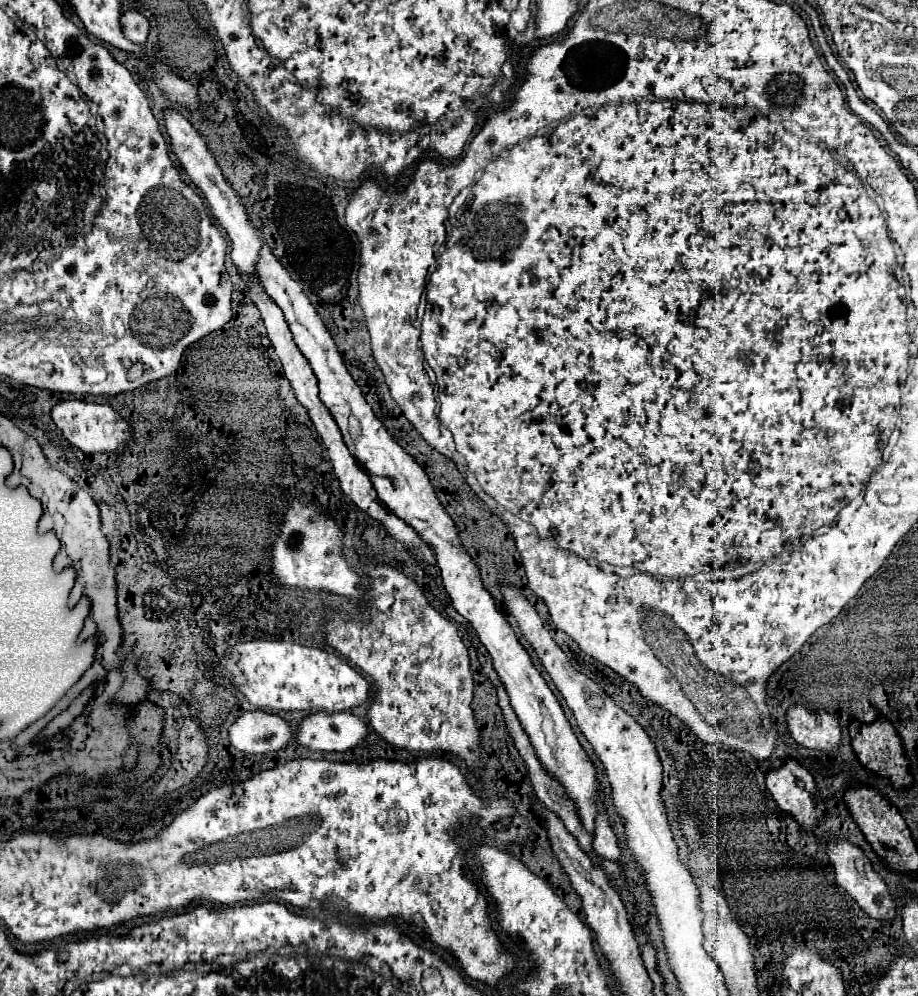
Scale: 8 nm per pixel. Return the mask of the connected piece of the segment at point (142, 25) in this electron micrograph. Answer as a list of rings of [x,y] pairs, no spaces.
[[[126,11],[120,19],[120,25],[122,25],[122,33],[126,39],[130,39],[132,43],[146,43],[148,39],[148,19],[138,13],[138,11]]]

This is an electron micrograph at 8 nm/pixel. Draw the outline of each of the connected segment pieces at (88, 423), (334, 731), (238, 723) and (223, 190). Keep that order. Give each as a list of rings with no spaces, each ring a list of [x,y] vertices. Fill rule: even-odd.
[[[80,399],[72,401],[60,401],[58,405],[52,407],[52,421],[56,427],[62,431],[66,441],[84,453],[98,453],[98,451],[116,451],[122,443],[130,443],[132,435],[128,429],[128,423],[114,413],[110,405],[100,405],[100,403],[88,403]]]
[[[348,711],[312,713],[304,717],[296,731],[296,743],[310,751],[346,751],[366,737],[366,723]]]
[[[246,711],[228,729],[230,745],[242,753],[262,755],[268,751],[282,749],[290,737],[290,725],[266,711]]]
[[[164,107],[164,127],[166,133],[170,137],[170,145],[172,145],[172,153],[176,155],[176,159],[180,161],[182,169],[186,171],[186,175],[190,177],[190,181],[200,189],[200,193],[206,197],[208,207],[214,215],[214,219],[218,221],[220,227],[226,229],[230,241],[232,241],[232,251],[230,251],[230,259],[232,263],[242,271],[242,273],[256,273],[254,269],[254,261],[258,257],[258,249],[262,245],[262,241],[258,241],[258,231],[252,227],[252,223],[248,221],[248,215],[244,211],[244,207],[238,201],[236,191],[226,183],[226,179],[222,177],[222,171],[214,159],[214,155],[208,151],[206,141],[200,137],[200,133],[192,127],[192,123],[176,109],[172,107]]]

